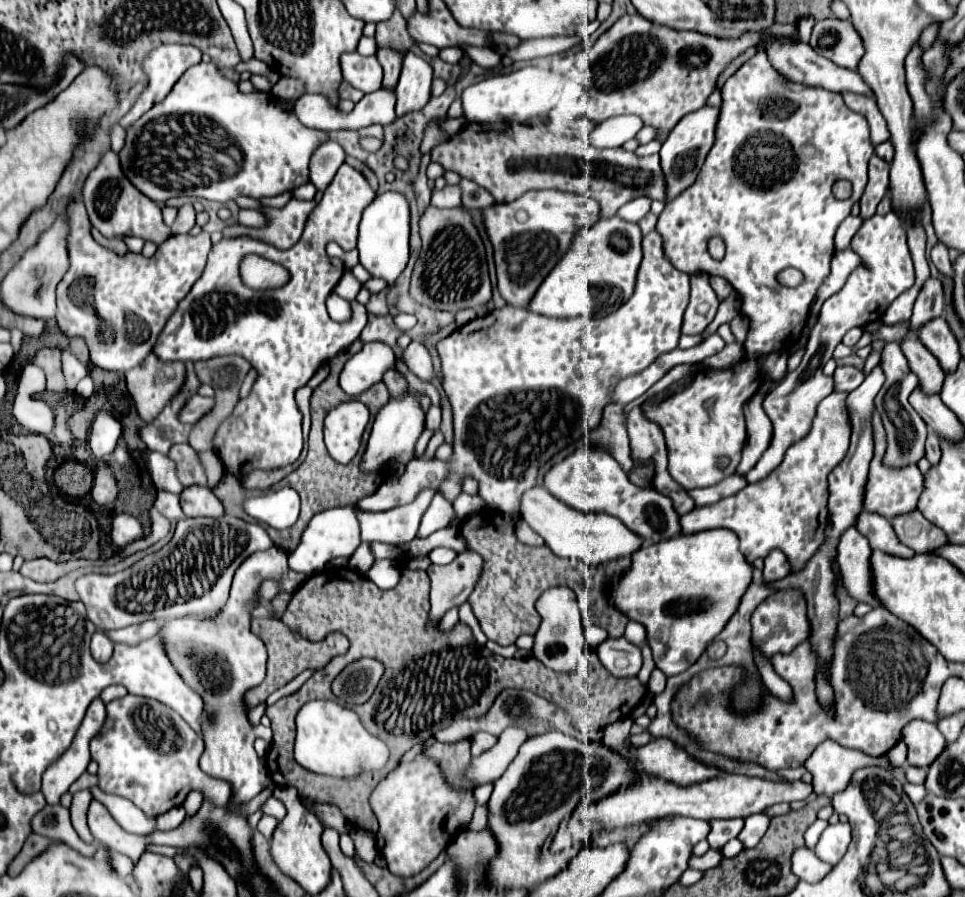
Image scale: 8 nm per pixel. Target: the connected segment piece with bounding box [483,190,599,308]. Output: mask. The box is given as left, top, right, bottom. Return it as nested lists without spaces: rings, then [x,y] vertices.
[[[529,190],[509,204],[483,208],[483,226],[493,244],[497,266],[497,288],[503,300],[517,308],[527,308],[555,262],[567,252],[579,228],[599,220],[595,200],[559,190]]]

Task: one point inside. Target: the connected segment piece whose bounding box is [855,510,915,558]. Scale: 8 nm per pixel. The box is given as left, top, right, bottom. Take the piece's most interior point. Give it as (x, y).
(881, 535)

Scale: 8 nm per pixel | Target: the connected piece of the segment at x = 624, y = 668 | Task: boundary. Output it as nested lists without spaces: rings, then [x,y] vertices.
[[[607,638],[597,646],[597,656],[613,676],[635,676],[641,668],[641,650],[627,640]]]

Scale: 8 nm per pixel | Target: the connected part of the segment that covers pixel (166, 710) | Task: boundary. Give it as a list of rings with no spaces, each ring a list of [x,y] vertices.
[[[127,694],[125,698],[111,700],[107,704],[107,718],[101,728],[101,732],[91,740],[91,758],[99,764],[99,788],[105,794],[119,794],[123,798],[129,798],[137,808],[145,812],[149,818],[157,818],[159,814],[165,814],[171,808],[177,808],[185,802],[187,794],[197,790],[203,794],[203,800],[211,800],[217,806],[225,806],[231,800],[231,784],[220,779],[214,779],[206,775],[199,768],[199,758],[203,754],[203,740],[195,730],[169,706],[143,698]]]

